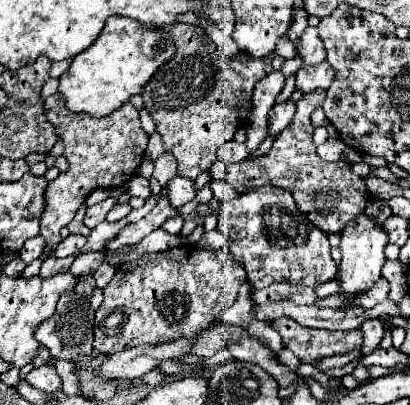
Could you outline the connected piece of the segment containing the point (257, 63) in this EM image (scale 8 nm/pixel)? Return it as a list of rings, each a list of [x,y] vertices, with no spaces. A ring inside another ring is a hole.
[[[175,23],[171,35],[177,43],[177,55],[145,85],[143,101],[163,137],[165,151],[173,153],[179,163],[177,175],[195,179],[215,163],[219,145],[233,141],[235,131],[247,123],[253,87],[267,75],[265,59],[253,59],[247,53],[223,59],[217,55],[213,39],[195,25]]]

